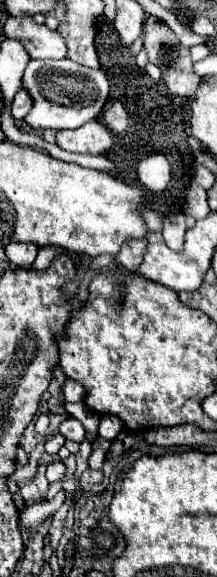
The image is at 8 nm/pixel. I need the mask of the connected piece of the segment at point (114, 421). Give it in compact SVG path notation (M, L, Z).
M100 416L100 424L98 424L98 436L112 440L116 438L116 434L122 430L122 422L116 416Z

